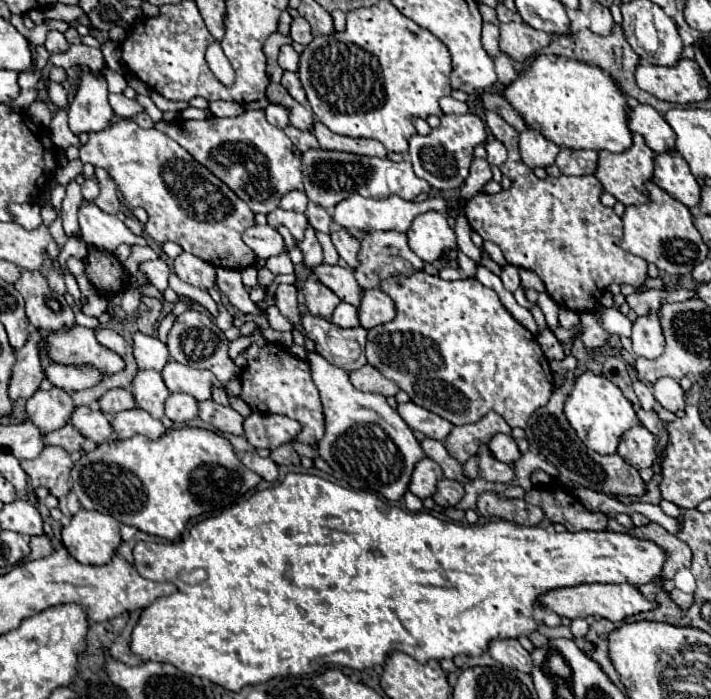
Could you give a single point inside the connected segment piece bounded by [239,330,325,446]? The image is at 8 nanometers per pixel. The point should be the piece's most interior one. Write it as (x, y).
(274, 380)

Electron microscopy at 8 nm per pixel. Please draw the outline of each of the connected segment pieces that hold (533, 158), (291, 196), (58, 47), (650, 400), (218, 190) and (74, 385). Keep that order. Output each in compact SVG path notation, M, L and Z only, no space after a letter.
M527 128L519 134L519 150L521 150L523 162L531 170L535 170L535 168L553 166L561 148L557 144L545 140L543 136L539 136L539 132Z
M291 190L281 198L279 204L283 210L293 210L293 212L305 212L307 210L307 196L301 190Z
M49 30L45 48L47 48L47 52L65 52L69 48L69 42L65 40L65 36L59 30Z
M635 380L635 382L633 382L633 390L635 390L635 394L637 394L637 398L639 398L639 402L641 402L641 406L643 406L645 410L651 410L651 408L655 406L652 389L649 388L645 382Z
M119 118L101 132L89 132L89 142L79 150L79 158L83 164L91 162L93 166L105 168L127 204L147 210L149 220L145 230L155 242L177 242L185 252L213 266L235 270L253 266L255 254L241 240L241 232L255 224L251 208L159 130L145 130L133 118Z
M51 364L45 368L45 378L67 392L85 390L95 386L99 380L103 380L103 374L95 368L75 368L75 366L63 366L63 364Z

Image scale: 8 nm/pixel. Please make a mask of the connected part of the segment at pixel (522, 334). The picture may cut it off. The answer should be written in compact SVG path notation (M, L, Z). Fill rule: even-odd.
M425 270L385 278L381 280L381 290L395 302L397 314L391 322L369 330L367 362L405 390L411 402L439 414L451 424L477 422L493 410L501 414L511 428L525 428L529 416L547 404L551 392L555 390L549 360L545 358L535 336L501 304L495 290L483 286L475 278L449 282L441 276L427 274Z

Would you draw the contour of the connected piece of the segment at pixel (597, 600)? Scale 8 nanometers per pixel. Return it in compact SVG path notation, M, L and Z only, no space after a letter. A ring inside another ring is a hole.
M579 584L579 586L569 586L569 588L557 588L557 590L549 590L543 592L539 596L539 602L553 610L559 616L565 618L587 618L587 616L603 616L611 622L621 622L627 616L639 614L639 612L647 612L655 608L653 600L647 600L637 588L633 588L631 584Z

